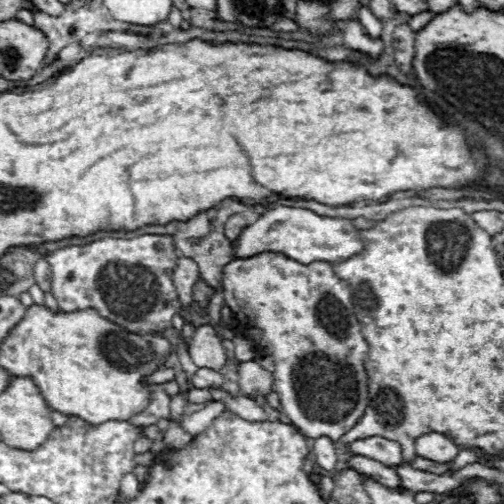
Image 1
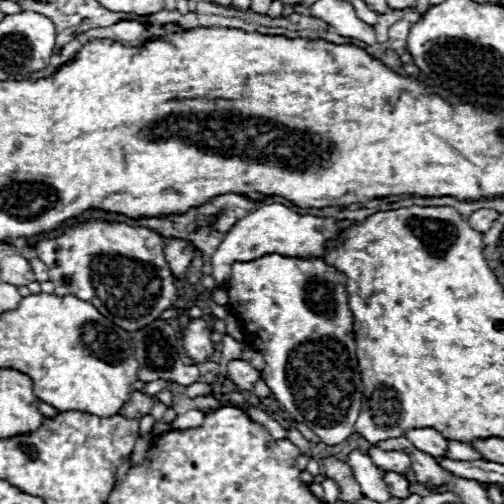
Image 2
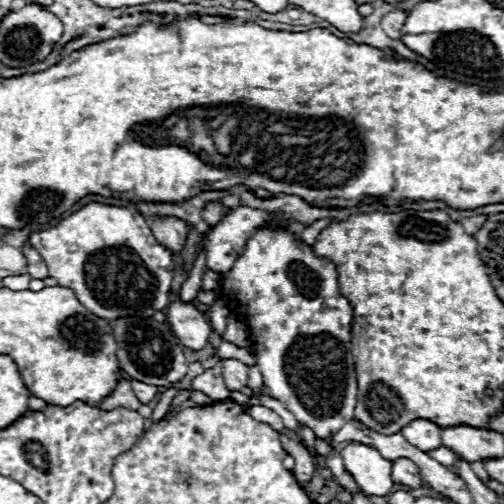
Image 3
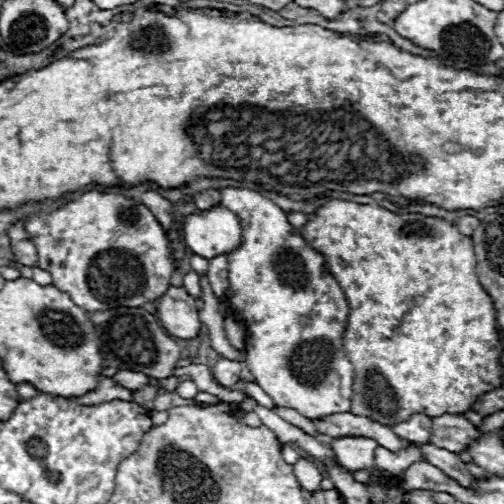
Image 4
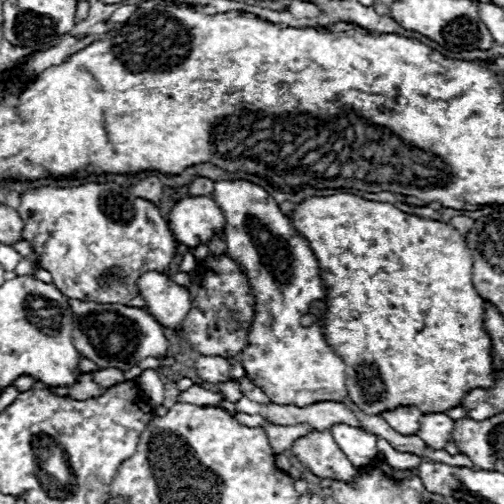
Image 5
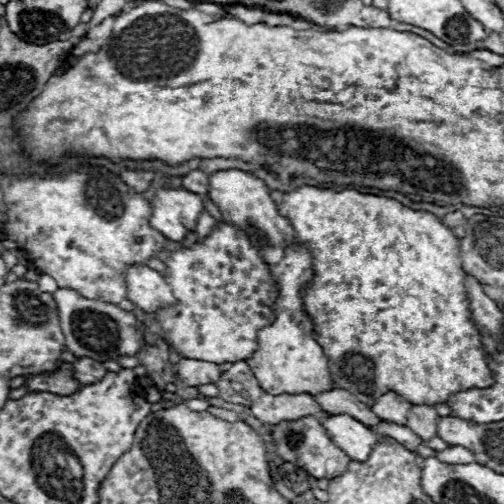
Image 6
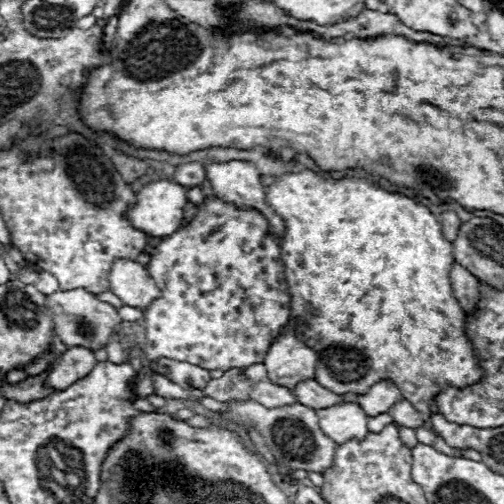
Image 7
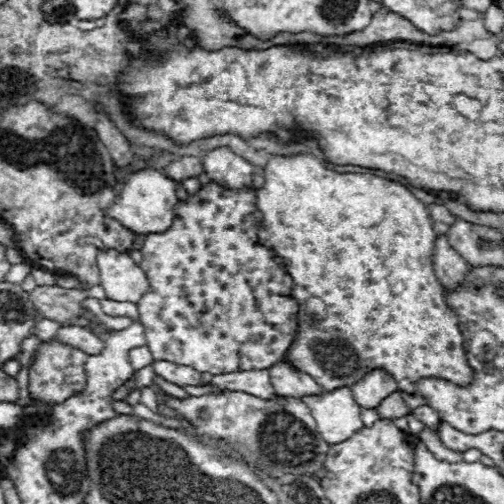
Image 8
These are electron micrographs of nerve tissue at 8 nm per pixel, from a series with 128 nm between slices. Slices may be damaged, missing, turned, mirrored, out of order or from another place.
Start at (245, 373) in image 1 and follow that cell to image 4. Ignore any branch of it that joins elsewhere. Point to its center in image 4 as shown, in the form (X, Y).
(228, 372)

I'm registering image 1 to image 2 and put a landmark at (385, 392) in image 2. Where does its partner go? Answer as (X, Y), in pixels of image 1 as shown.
(385, 392)

